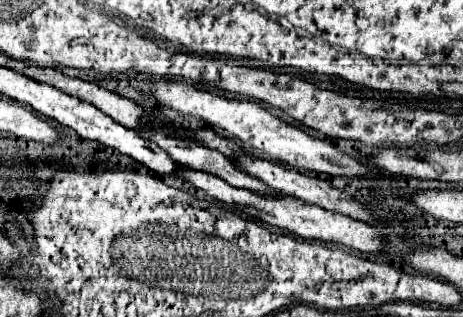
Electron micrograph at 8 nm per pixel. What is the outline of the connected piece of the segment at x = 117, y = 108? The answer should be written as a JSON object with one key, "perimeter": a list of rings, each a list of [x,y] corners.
{"perimeter":[[[24,67],[24,69],[16,69],[22,75],[38,81],[38,83],[46,83],[52,85],[56,89],[64,89],[62,93],[78,97],[80,101],[86,101],[90,105],[94,105],[96,109],[100,109],[102,113],[110,115],[116,123],[122,123],[128,129],[138,129],[142,119],[144,119],[144,109],[136,103],[132,103],[130,99],[106,91],[94,83],[82,81],[82,79],[72,79],[68,75],[64,75],[58,69],[44,69],[44,67]]]}

